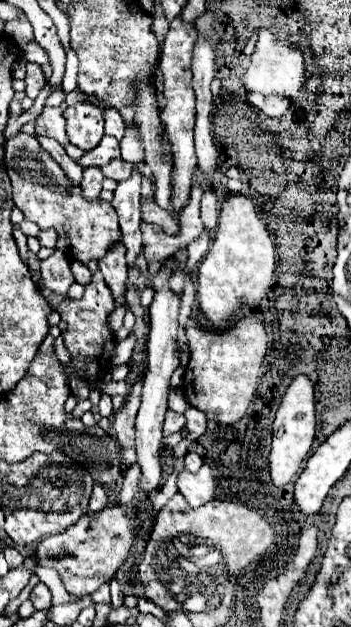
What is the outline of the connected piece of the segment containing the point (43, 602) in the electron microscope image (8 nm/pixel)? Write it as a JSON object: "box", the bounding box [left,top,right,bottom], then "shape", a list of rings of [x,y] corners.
{"box":[31,583,51,611],"shape":[[[37,583],[31,591],[31,603],[35,605],[37,611],[47,611],[51,607],[51,591],[47,589],[45,583]]]}

